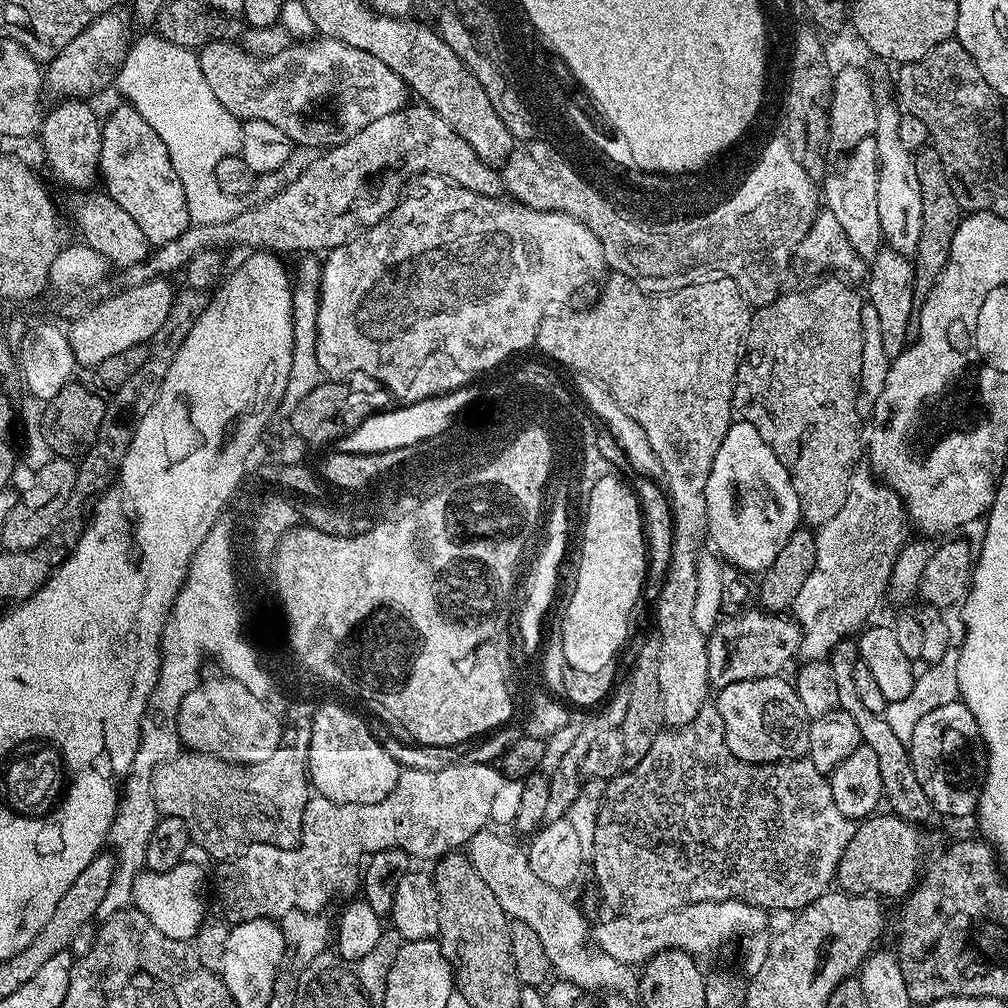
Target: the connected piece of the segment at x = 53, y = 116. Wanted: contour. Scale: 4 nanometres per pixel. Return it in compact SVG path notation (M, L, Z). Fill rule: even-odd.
M64 98L52 109L43 113L38 141L44 147L44 160L52 176L60 184L72 190L88 190L97 179L102 154L102 120L96 117L89 101L84 98Z

